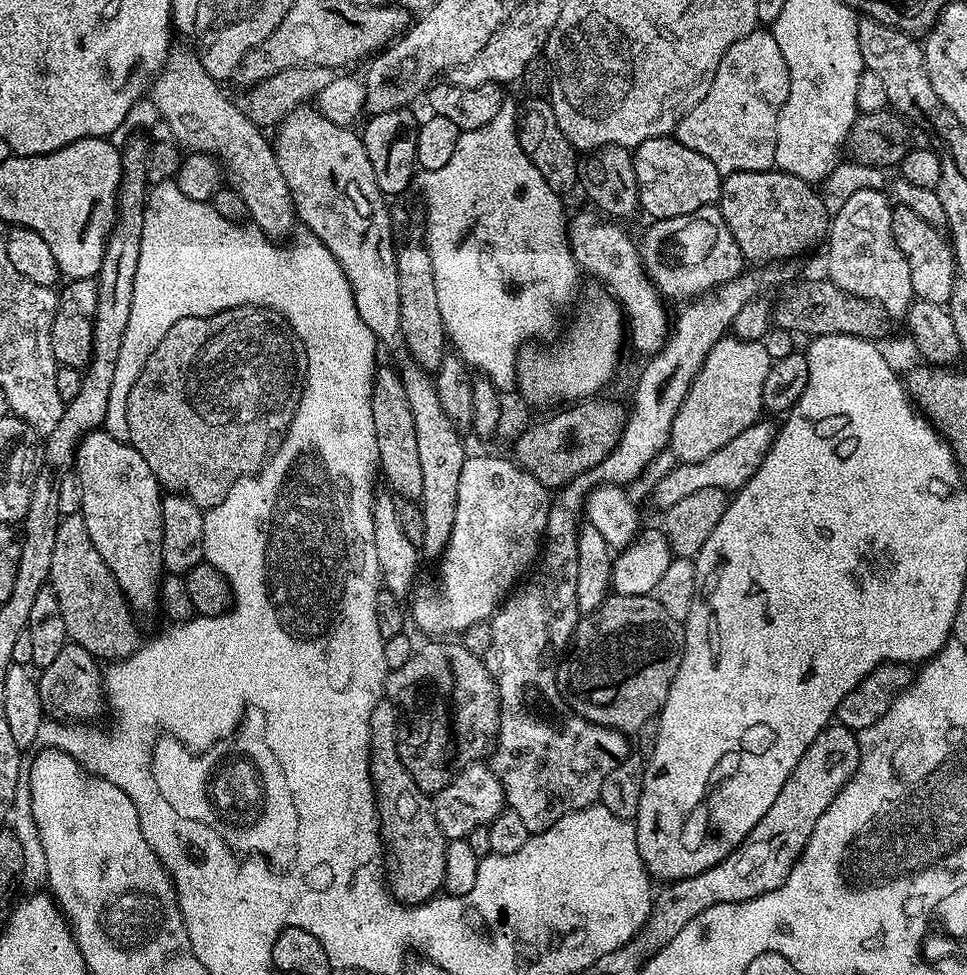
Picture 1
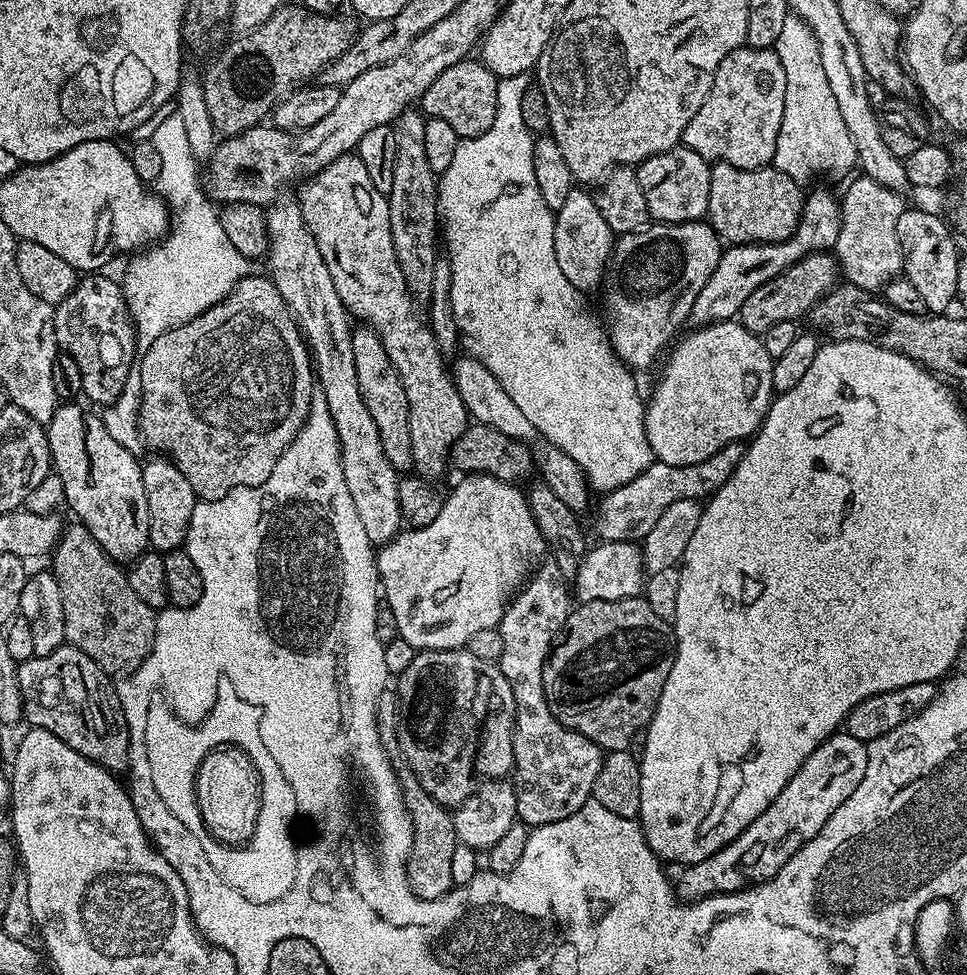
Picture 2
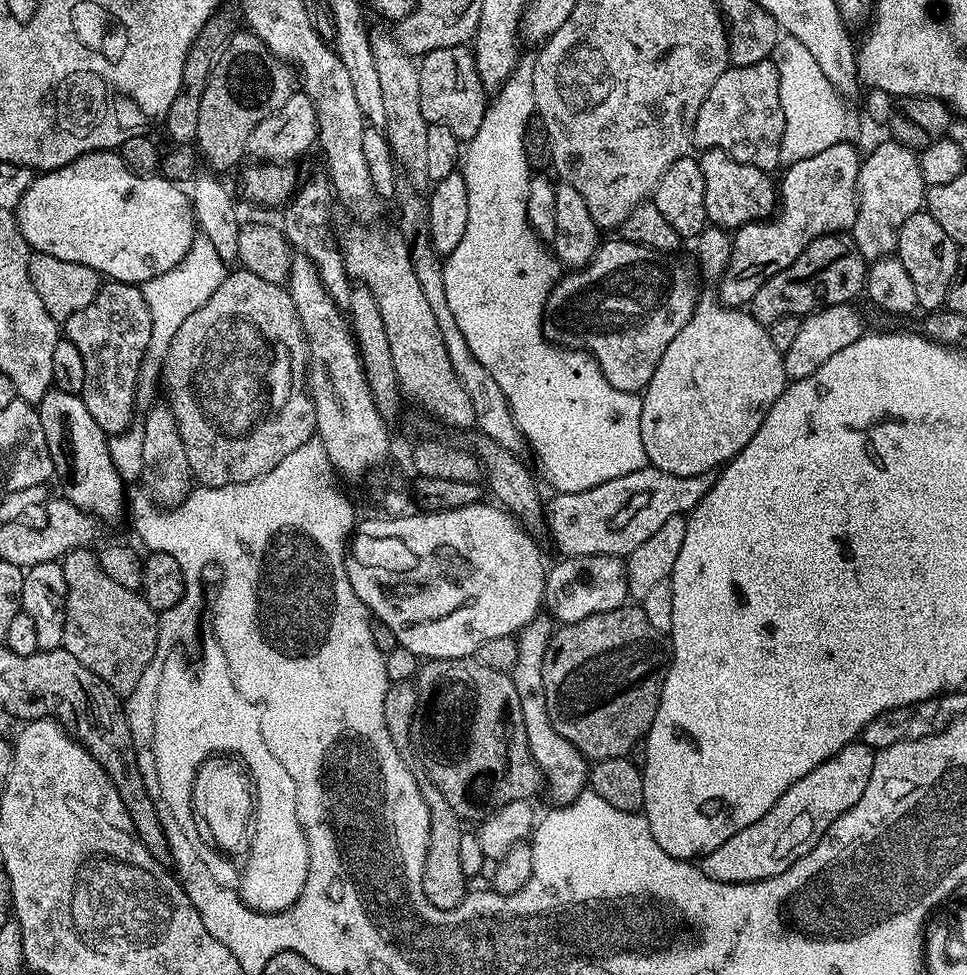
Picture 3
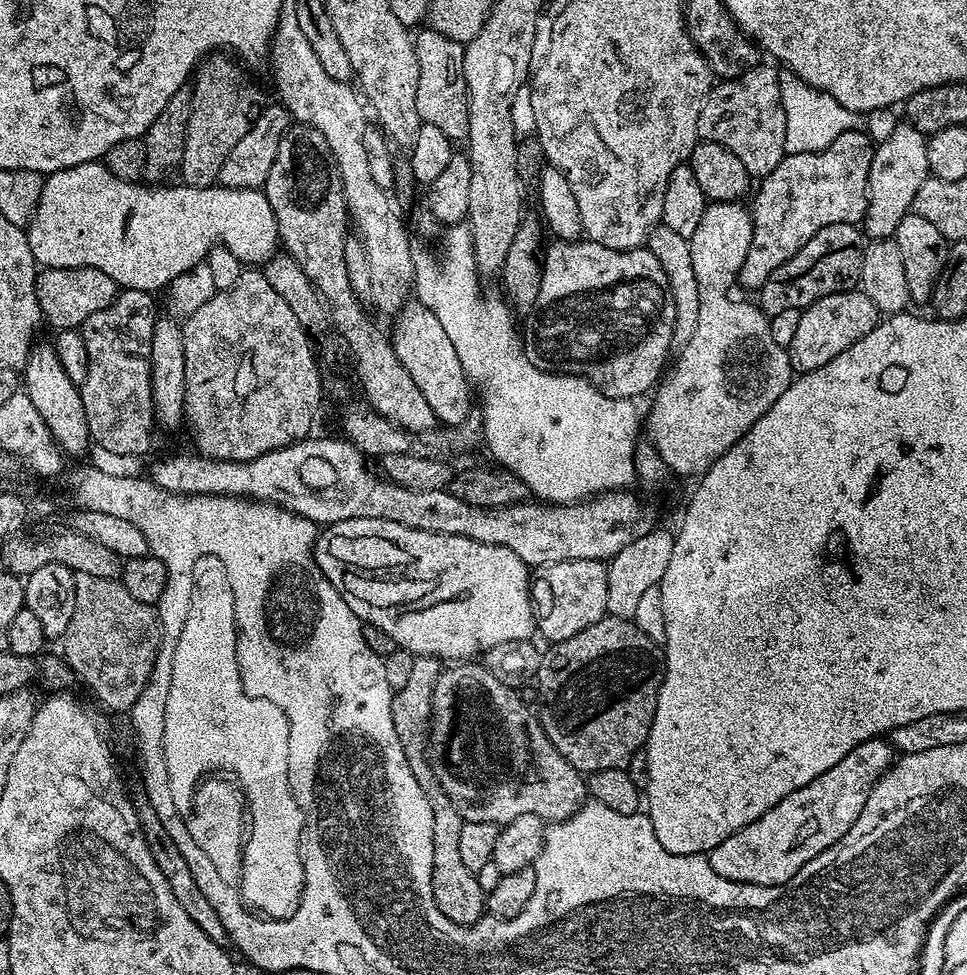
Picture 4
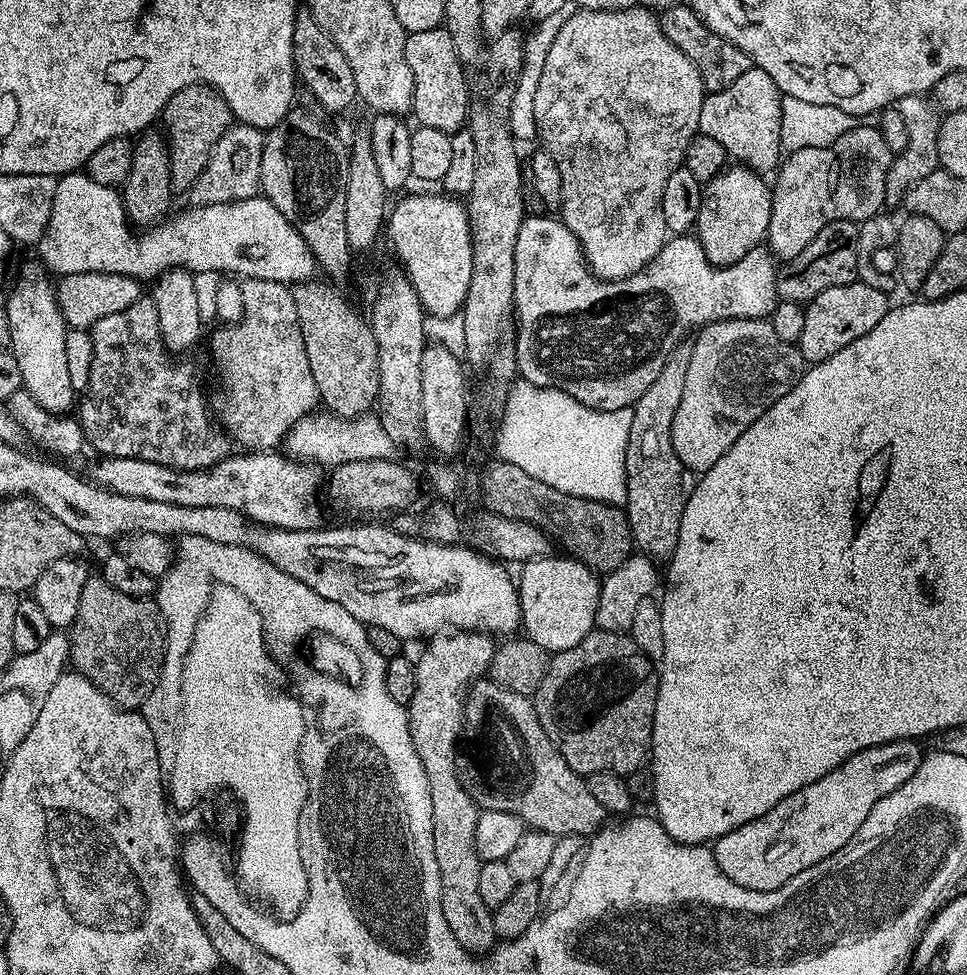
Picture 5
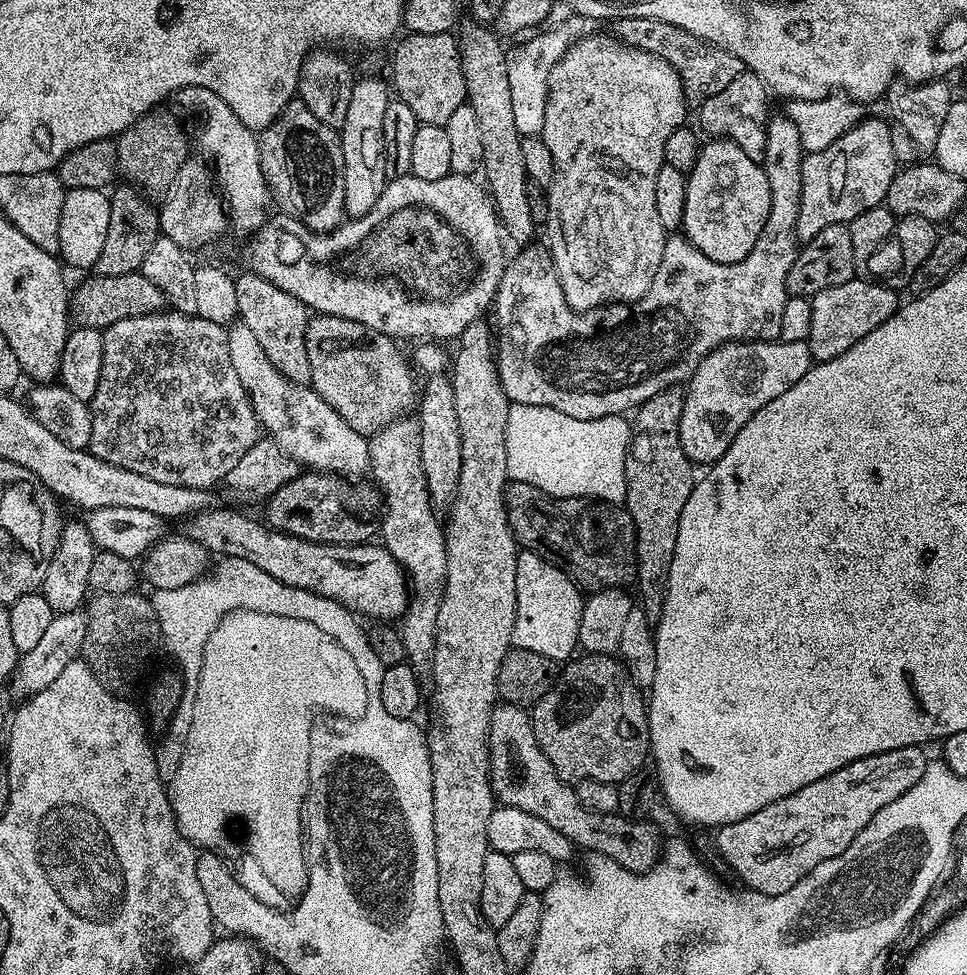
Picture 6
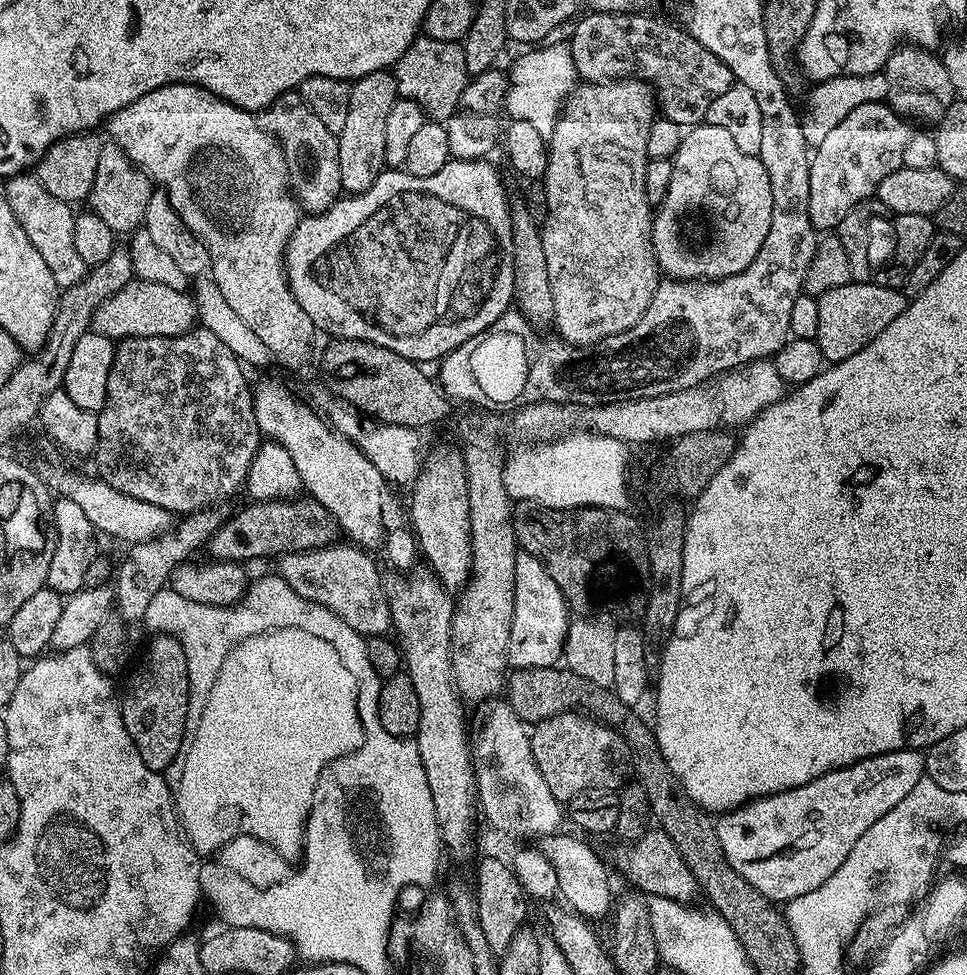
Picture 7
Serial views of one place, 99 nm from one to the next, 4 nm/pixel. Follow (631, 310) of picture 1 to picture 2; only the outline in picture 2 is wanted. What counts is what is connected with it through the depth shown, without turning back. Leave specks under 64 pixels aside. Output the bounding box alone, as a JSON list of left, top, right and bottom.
[554,186,614,294]

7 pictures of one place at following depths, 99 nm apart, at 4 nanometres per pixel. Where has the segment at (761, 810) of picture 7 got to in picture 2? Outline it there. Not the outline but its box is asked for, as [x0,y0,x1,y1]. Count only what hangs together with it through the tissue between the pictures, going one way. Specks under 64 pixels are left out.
[675,730,867,902]

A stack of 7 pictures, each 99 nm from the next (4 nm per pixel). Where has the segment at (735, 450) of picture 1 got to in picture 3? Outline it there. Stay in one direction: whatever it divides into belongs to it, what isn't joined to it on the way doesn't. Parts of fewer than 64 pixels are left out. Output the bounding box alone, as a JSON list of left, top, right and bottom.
[546,466,714,558]

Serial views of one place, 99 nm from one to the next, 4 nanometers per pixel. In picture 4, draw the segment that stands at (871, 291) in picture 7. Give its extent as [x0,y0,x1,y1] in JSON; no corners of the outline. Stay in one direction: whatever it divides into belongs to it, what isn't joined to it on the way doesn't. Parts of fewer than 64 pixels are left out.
[787,290,882,373]

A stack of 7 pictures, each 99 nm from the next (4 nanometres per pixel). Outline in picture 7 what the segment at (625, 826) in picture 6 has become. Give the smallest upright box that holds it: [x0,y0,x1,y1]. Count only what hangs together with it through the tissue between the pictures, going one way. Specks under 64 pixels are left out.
[611,827,698,905]

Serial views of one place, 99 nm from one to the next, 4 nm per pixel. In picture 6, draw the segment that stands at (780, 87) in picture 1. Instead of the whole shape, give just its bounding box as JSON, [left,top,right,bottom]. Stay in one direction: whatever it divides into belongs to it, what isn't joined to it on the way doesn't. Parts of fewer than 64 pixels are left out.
[699,71,770,161]

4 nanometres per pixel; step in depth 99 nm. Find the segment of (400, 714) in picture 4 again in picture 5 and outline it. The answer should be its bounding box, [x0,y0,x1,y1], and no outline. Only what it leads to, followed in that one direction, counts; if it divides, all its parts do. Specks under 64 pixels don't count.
[406,630,498,954]

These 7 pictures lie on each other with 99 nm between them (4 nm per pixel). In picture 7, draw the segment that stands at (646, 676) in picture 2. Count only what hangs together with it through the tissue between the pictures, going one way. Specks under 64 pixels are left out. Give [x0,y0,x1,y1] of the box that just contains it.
[530,711,629,802]

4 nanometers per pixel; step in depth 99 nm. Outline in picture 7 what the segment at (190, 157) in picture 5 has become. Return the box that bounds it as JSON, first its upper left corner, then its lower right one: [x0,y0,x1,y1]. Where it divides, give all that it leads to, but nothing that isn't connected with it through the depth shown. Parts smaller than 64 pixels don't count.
[87,142,154,234]

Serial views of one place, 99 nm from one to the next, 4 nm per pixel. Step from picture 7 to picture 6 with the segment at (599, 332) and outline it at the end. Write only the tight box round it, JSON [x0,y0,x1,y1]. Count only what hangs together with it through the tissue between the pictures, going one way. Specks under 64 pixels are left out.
[540,35,689,312]

